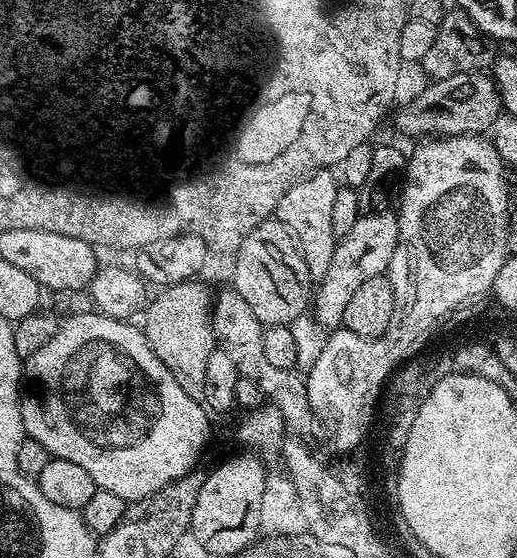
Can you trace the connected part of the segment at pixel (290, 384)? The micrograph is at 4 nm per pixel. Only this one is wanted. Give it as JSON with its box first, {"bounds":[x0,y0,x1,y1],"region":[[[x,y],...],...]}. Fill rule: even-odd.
{"bounds":[212,288,316,436],"region":[[[232,288],[217,291],[212,302],[214,311],[214,337],[217,345],[236,364],[239,375],[246,378],[263,394],[265,401],[272,405],[278,405],[283,413],[284,424],[291,435],[302,436],[310,425],[316,422],[314,412],[308,404],[308,392],[303,375],[294,370],[281,370],[276,368],[264,356],[264,340],[262,336],[262,321],[248,308],[244,296]]]}

